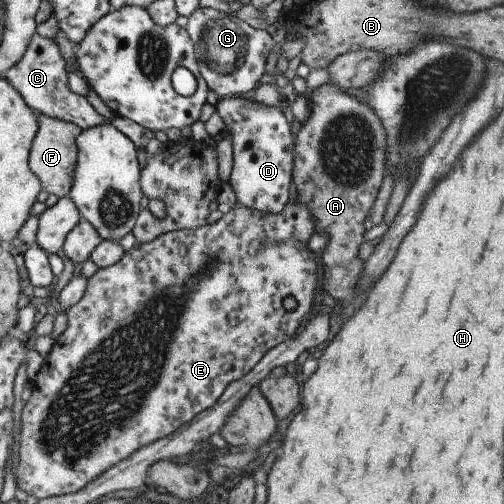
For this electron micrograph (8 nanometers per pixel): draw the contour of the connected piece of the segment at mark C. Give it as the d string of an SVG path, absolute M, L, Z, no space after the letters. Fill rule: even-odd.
M38 33L32 35L26 52L18 63L13 64L6 72L9 83L24 97L26 104L37 114L58 118L78 125L81 129L92 128L105 119L90 105L85 96L78 95L68 85L67 64L60 53L60 47L54 39L42 37Z

